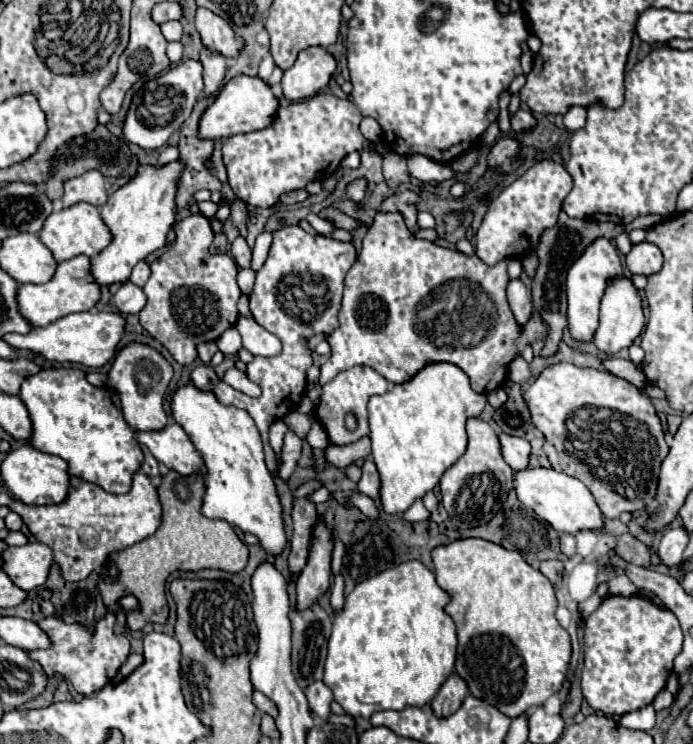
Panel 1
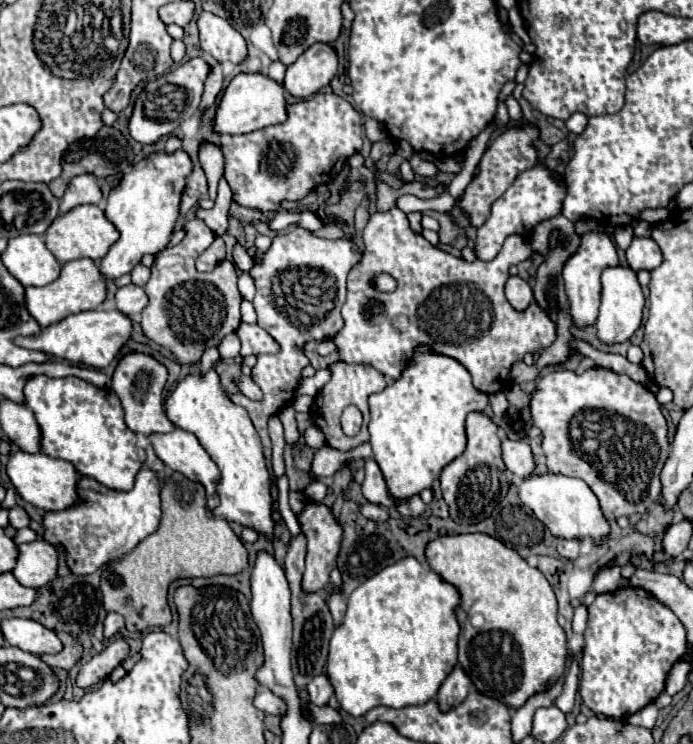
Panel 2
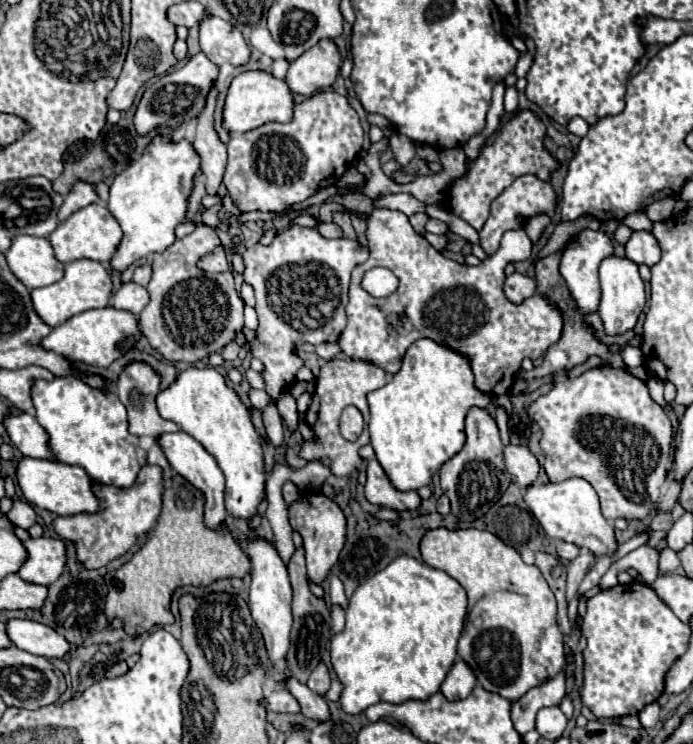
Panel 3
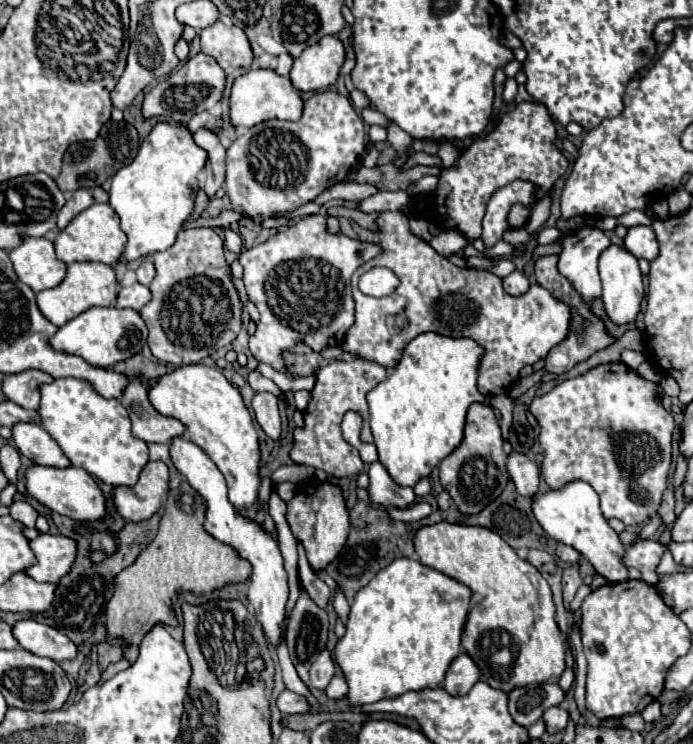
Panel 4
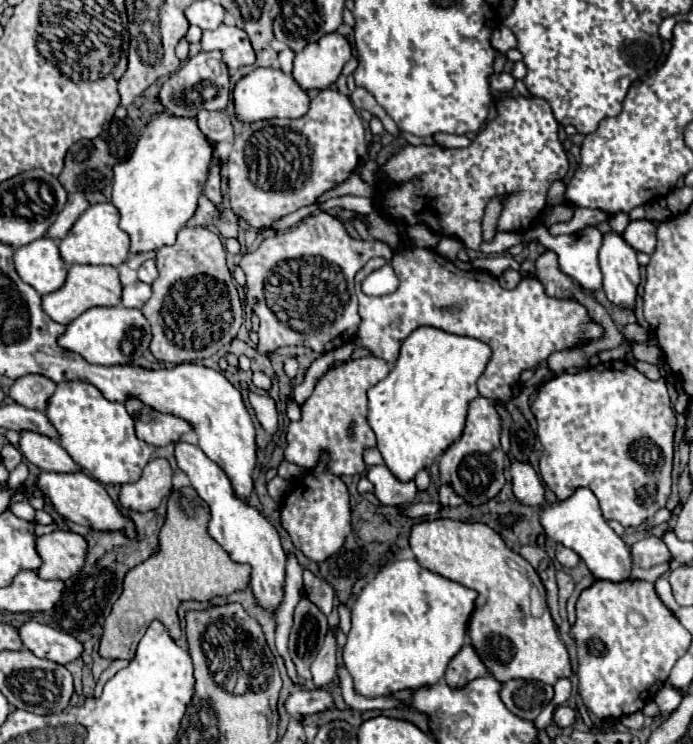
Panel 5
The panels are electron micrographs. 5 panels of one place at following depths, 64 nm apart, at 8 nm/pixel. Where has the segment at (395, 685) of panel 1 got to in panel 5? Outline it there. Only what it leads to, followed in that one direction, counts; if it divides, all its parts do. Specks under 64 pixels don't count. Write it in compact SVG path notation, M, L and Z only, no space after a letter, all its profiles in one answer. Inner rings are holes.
M396 560L388 566L384 566L376 576L374 580L370 580L362 592L358 594L354 606L352 606L352 628L348 632L348 640L342 648L342 662L346 666L346 670L350 672L352 676L352 682L354 682L354 690L356 694L360 696L366 696L366 698L378 698L378 696L388 696L388 694L394 694L394 692L400 692L400 690L414 690L414 688L420 688L420 686L434 686L438 684L442 678L444 678L444 672L446 672L446 666L448 662L458 654L458 650L464 646L466 642L466 626L468 626L468 620L470 620L470 614L474 610L474 600L476 600L476 592L454 582L454 580L448 580L436 572L430 572L426 568L422 568L416 560Z

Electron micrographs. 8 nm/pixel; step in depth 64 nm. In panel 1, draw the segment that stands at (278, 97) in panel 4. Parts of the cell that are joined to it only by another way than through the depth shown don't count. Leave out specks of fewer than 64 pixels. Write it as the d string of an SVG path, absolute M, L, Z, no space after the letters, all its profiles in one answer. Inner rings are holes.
M238 74L218 92L214 102L202 112L198 120L198 136L204 140L218 140L224 136L262 130L264 126L270 124L276 110L278 110L278 100L266 82L262 82L258 76Z

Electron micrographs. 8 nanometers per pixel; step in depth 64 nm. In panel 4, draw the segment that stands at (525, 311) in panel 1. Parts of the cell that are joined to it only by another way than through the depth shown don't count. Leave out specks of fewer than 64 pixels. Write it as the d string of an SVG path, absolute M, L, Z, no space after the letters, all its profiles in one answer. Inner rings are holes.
M514 270L510 276L504 278L504 290L512 296L520 296L520 294L528 292L528 288L530 288L530 280L518 270Z

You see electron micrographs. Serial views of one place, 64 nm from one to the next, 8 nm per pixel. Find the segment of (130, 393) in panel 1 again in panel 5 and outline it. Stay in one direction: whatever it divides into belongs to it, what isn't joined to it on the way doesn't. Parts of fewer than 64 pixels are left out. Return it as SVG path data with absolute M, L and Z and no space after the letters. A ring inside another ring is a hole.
M130 396L124 402L128 414L134 418L136 436L152 446L166 446L172 442L178 442L182 434L190 432L192 426L176 416L156 412L154 408L146 406L142 400Z

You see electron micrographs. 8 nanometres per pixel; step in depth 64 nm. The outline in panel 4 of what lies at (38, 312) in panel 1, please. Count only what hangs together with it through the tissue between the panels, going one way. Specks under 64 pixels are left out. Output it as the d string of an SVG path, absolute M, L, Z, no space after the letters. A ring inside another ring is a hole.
M74 262L68 266L66 278L58 286L36 294L36 302L44 318L48 318L54 326L64 326L68 320L76 318L88 308L112 306L112 302L116 300L116 286L116 276L110 266L100 262Z

